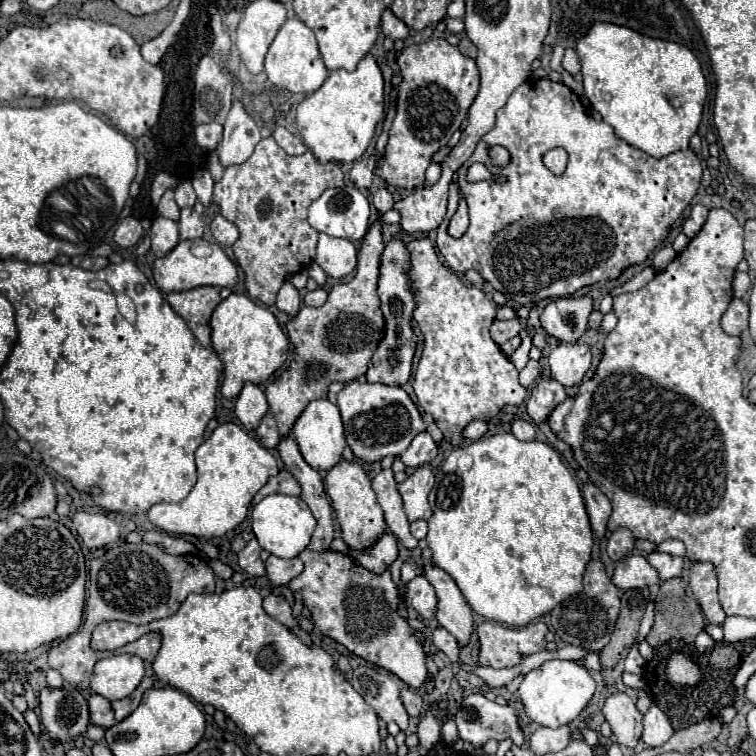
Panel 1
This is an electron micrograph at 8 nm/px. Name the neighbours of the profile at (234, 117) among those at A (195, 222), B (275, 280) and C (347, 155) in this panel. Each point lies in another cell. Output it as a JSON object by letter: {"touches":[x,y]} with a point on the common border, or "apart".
{"A":"apart","B":{"touches":[246,159]},"C":"apart"}

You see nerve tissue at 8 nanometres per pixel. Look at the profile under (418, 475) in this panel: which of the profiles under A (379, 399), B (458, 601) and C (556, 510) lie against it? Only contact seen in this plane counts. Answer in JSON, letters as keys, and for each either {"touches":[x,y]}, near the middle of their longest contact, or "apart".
{"A":"apart","B":"apart","C":{"touches":[433,481]}}

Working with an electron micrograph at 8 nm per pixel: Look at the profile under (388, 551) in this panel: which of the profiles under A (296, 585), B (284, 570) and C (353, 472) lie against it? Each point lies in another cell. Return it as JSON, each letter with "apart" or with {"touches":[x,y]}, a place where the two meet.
{"A":{"touches":[364,566]},"B":"apart","C":{"touches":[366,547]}}

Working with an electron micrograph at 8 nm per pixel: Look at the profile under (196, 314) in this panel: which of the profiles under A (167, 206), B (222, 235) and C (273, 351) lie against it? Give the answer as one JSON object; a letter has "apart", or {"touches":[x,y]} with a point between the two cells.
{"A":"apart","B":"apart","C":{"touches":[209,320]}}

